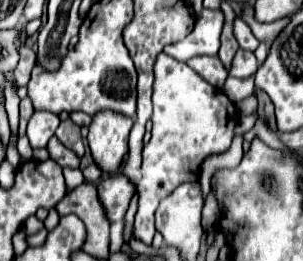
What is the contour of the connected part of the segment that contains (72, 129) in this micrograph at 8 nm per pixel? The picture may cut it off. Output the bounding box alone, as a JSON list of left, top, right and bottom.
[57,119,83,157]

